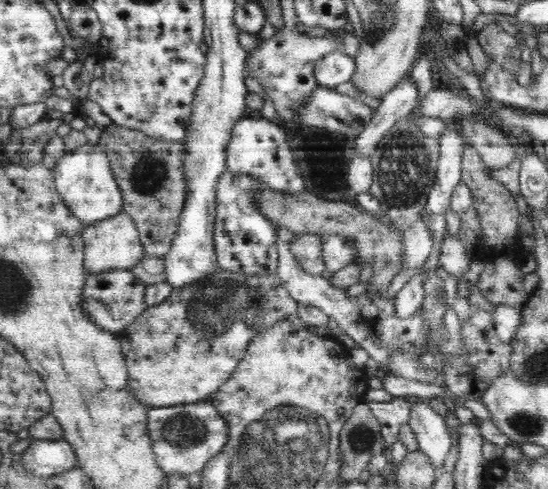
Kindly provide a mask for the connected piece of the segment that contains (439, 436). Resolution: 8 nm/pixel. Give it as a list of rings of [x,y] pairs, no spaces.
[[[412,398],[415,404],[412,405],[408,424],[411,426],[412,432],[418,442],[418,449],[422,451],[425,457],[429,457],[431,466],[435,466],[435,470],[443,471],[443,462],[451,449],[451,434],[447,429],[444,417],[429,406],[426,400]]]

